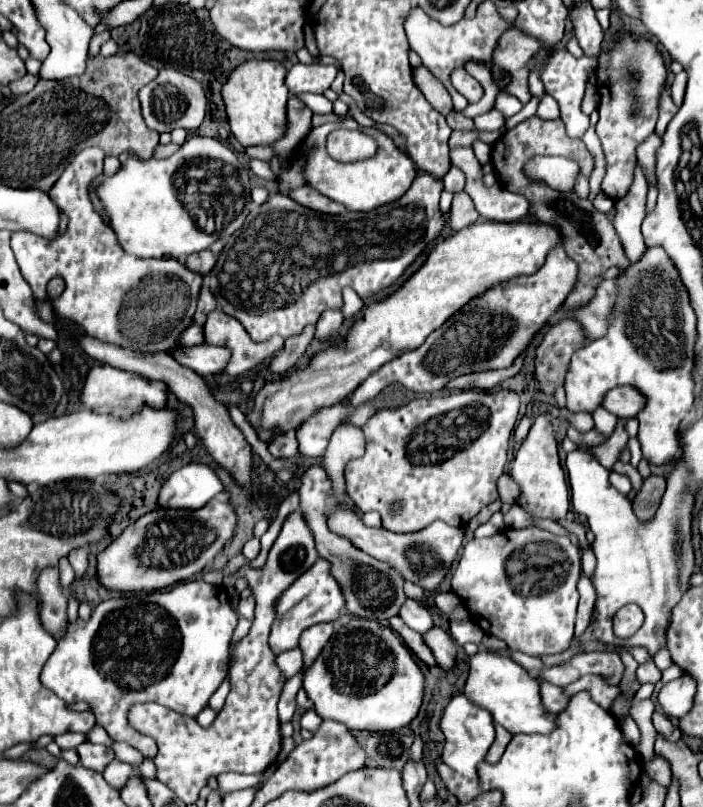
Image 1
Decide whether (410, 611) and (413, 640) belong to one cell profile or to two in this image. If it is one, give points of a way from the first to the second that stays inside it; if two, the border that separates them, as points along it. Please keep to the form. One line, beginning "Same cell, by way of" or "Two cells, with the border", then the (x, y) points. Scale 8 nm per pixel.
Two cells, with the border (398, 615), (411, 630), (415, 630), (415, 632), (423, 635)

